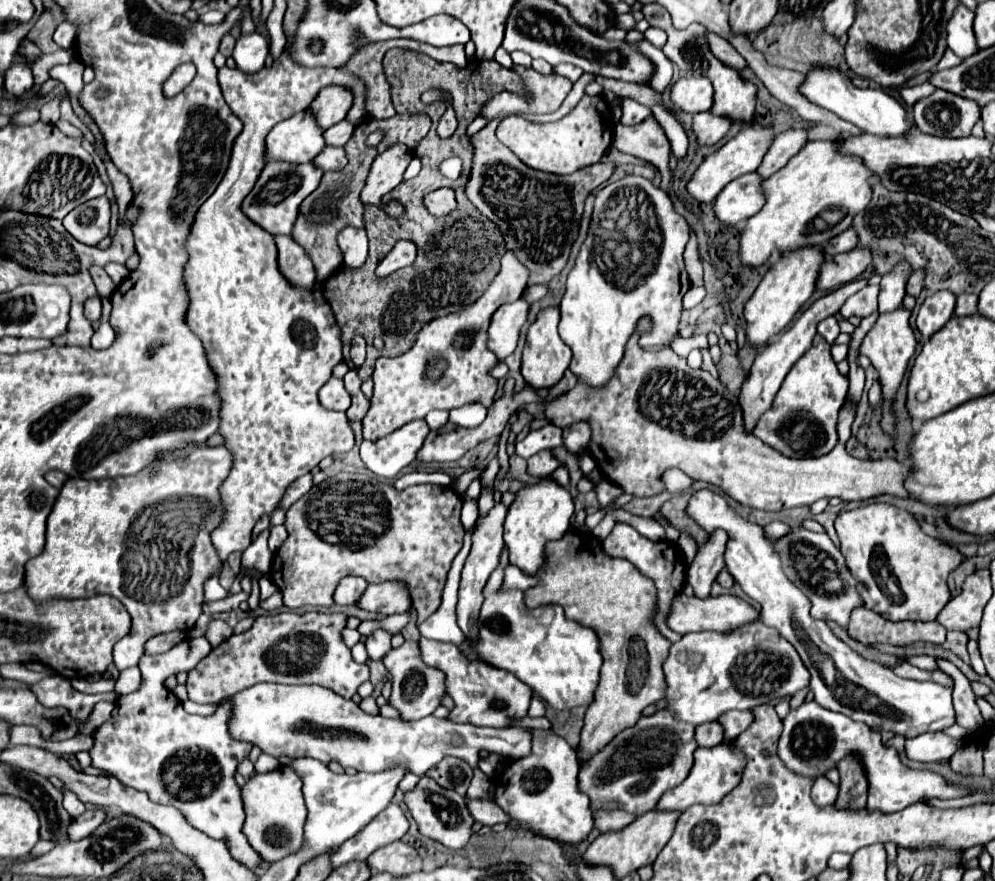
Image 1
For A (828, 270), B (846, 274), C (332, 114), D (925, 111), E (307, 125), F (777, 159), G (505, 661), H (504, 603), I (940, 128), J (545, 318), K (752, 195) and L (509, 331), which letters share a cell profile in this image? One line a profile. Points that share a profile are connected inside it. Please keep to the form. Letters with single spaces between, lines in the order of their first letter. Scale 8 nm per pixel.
A B
C
D I
E
F
G H
J
K
L

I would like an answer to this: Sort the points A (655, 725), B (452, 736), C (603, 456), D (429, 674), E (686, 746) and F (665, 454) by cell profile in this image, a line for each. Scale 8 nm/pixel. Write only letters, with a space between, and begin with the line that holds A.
A E
B
C F
D

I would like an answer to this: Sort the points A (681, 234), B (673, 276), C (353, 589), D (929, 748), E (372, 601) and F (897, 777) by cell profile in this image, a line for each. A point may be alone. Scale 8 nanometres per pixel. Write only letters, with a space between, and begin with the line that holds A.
A B
C
D
E
F

